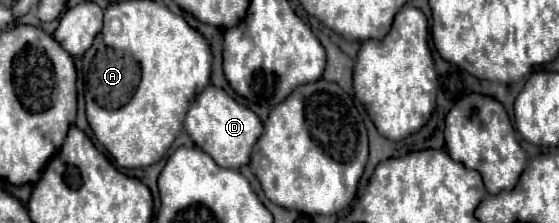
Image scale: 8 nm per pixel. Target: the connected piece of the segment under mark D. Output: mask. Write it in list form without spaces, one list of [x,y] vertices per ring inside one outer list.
[[[209,84],[193,100],[193,104],[187,112],[187,118],[185,118],[185,132],[221,168],[239,168],[249,162],[251,150],[263,132],[263,124],[255,112],[251,112],[247,106],[235,102],[223,88]]]

